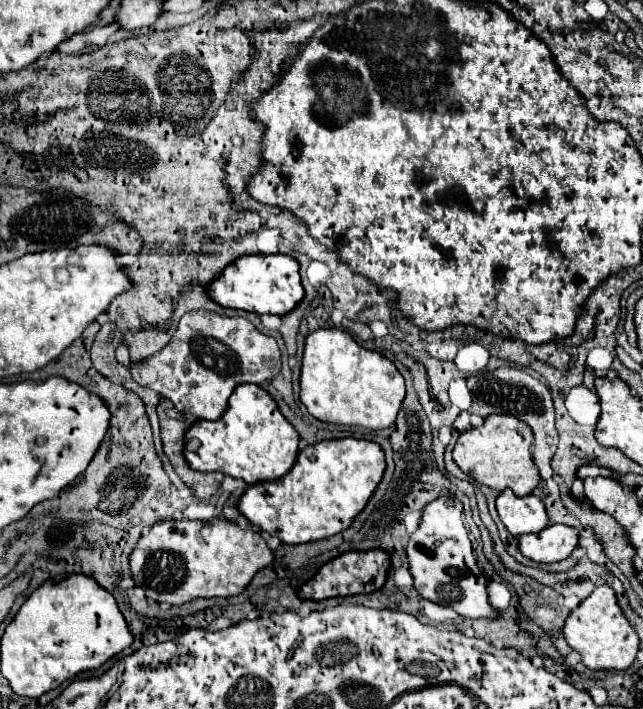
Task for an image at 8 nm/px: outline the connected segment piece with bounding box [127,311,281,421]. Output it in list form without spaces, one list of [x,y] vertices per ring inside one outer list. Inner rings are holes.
[[[191,311],[181,317],[167,347],[127,369],[145,369],[145,387],[169,399],[177,411],[195,415],[197,419],[217,421],[241,383],[261,387],[281,373],[281,351],[271,335],[257,331],[245,317]]]

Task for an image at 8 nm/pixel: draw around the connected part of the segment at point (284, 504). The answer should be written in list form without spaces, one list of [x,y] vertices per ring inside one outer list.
[[[333,439],[333,441],[321,441],[315,445],[305,447],[297,455],[297,463],[291,473],[287,473],[279,481],[271,483],[261,483],[247,487],[245,495],[239,501],[239,511],[245,513],[245,517],[265,531],[271,537],[281,539],[287,545],[299,545],[299,543],[309,543],[309,541],[319,541],[333,537],[345,529],[351,527],[353,519],[365,509],[373,493],[377,491],[383,473],[385,473],[385,453],[383,449],[365,439]]]

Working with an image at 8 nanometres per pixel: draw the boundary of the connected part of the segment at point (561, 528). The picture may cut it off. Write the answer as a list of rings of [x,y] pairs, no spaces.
[[[549,525],[539,533],[521,535],[519,549],[537,563],[557,563],[579,547],[579,531],[567,525]]]

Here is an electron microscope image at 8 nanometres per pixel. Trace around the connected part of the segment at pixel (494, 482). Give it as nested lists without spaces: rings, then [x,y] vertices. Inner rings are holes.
[[[489,415],[481,427],[473,427],[471,431],[459,435],[453,449],[453,461],[477,483],[487,485],[495,491],[509,487],[515,495],[525,497],[531,495],[541,481],[539,469],[533,463],[531,447],[533,431],[527,423],[513,415]]]

